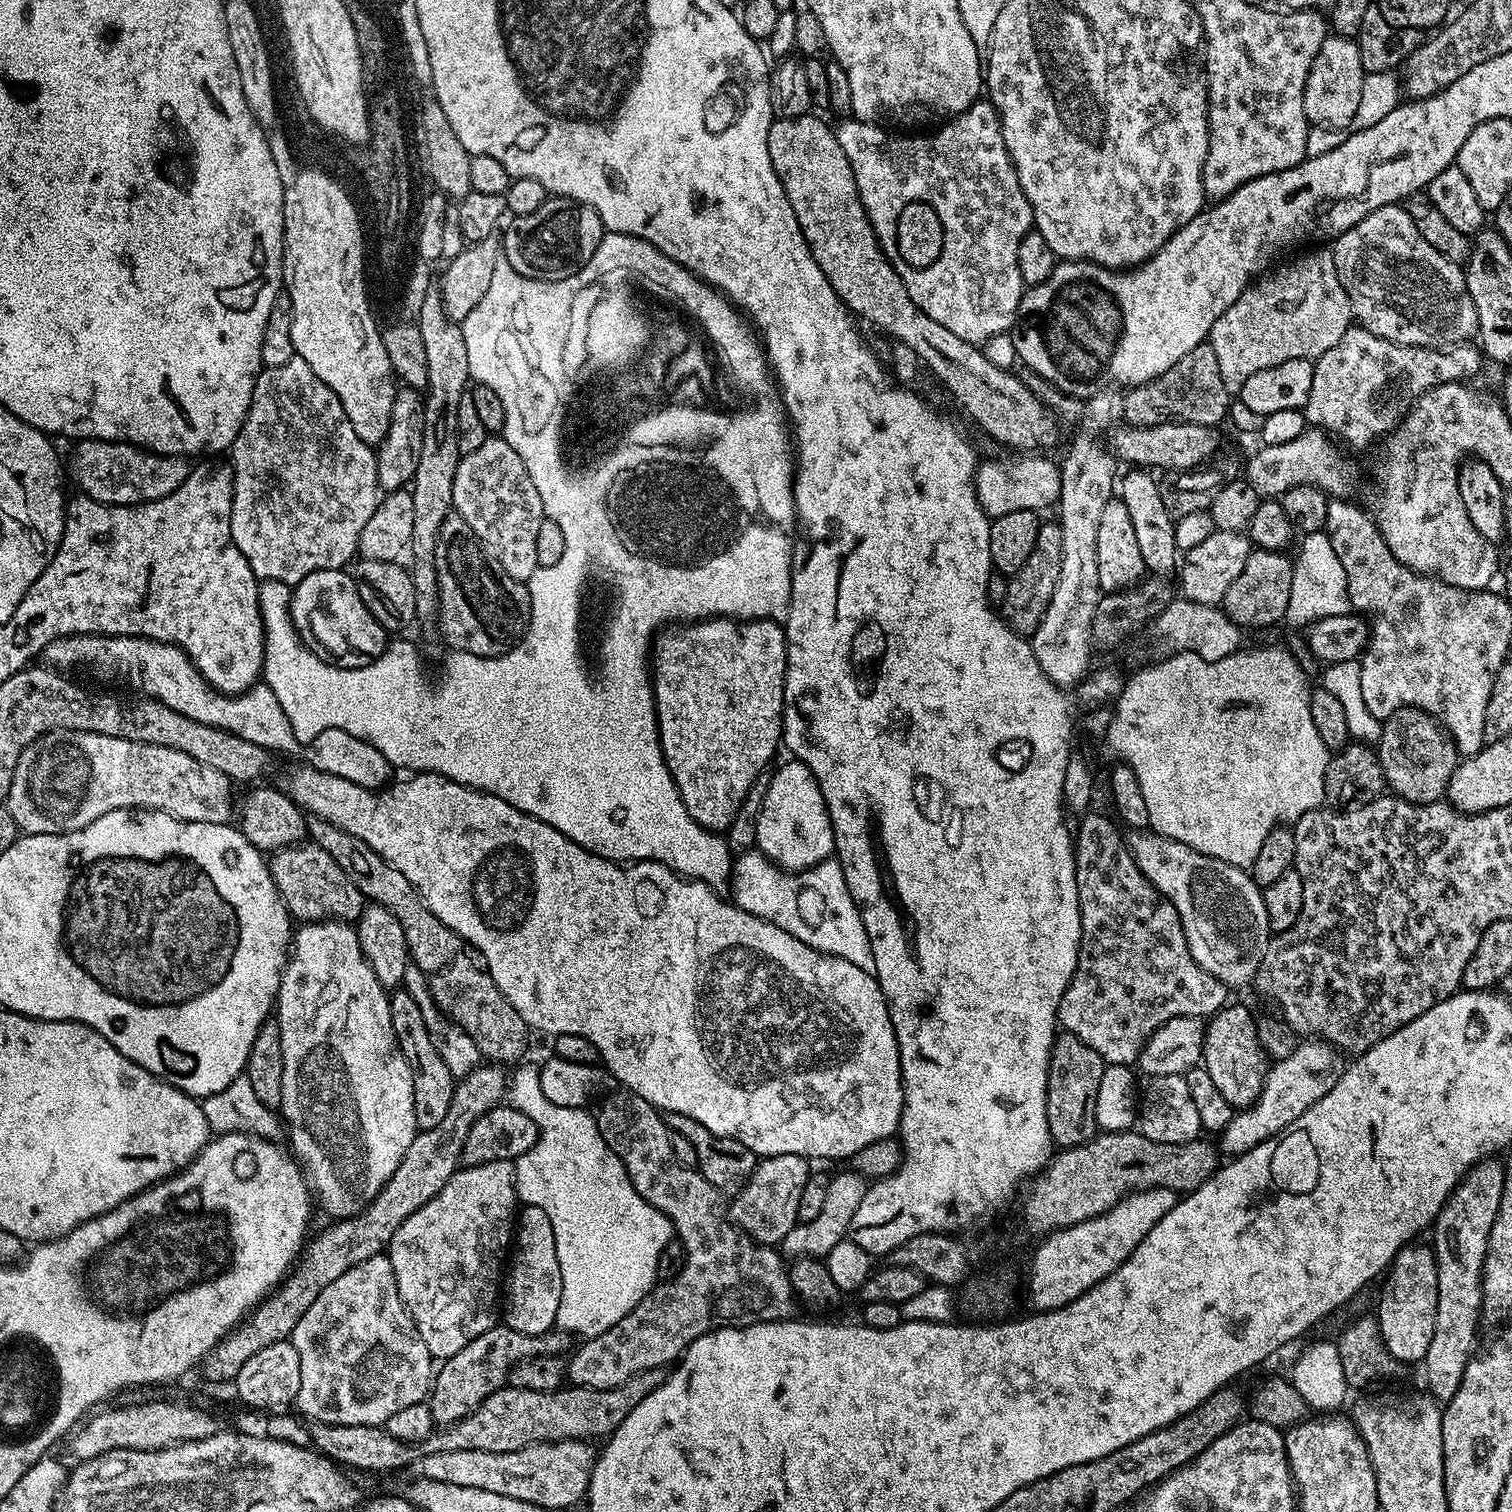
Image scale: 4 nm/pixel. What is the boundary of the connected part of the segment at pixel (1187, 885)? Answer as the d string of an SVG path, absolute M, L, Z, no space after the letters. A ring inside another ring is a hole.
M1132 830L1127 834L1129 836L1128 838L1126 836L1126 847L1136 860L1144 877L1166 899L1171 900L1173 906L1178 910L1194 960L1224 984L1229 986L1251 985L1256 977L1256 971L1260 968L1264 951L1270 947L1264 893L1252 881L1251 875L1245 869L1235 868L1221 860L1203 856L1200 852L1195 852L1193 848L1179 844L1177 840L1157 836L1151 830Z

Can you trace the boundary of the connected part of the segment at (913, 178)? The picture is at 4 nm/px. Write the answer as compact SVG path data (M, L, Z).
M981 98L972 104L960 116L953 116L951 120L941 123L935 129L933 136L928 134L900 134L904 136L891 136L891 131L875 124L865 124L848 118L845 124L835 125L836 140L842 146L846 158L852 164L852 173L856 179L856 189L860 195L860 205L868 216L868 224L872 228L873 237L882 253L885 261L893 272L900 277L908 296L916 304L916 309L921 315L933 320L938 326L942 326L954 334L960 340L975 346L983 345L983 340L991 336L1000 336L1016 320L1016 315L1022 312L1022 301L1026 295L1026 285L1019 266L1019 250L1024 237L1034 228L1034 215L1032 206L1028 201L1020 178L1012 165L1010 154L1006 150L1006 142L1000 125L1000 115L996 113L996 107L987 99Z

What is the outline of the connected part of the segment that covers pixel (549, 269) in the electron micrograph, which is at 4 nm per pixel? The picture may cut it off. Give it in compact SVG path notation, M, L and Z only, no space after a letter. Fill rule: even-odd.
M550 198L545 204L538 206L534 214L512 216L510 222L512 225L508 229L507 227L503 229L503 232L505 231L504 240L502 236L503 259L508 260L510 266L518 270L518 274L535 280L564 280L567 276L575 274L582 266L586 266L586 262L590 262L594 250L598 250L598 242L606 231L594 209L576 200L563 198Z

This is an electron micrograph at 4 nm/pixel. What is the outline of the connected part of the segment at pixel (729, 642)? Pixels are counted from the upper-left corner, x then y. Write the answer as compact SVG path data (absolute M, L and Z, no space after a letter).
M704 618L692 623L696 624L668 628L654 640L654 648L656 644L664 652L664 696L655 697L660 752L690 818L702 828L727 830L750 786L782 744L788 642L785 629L775 620Z

